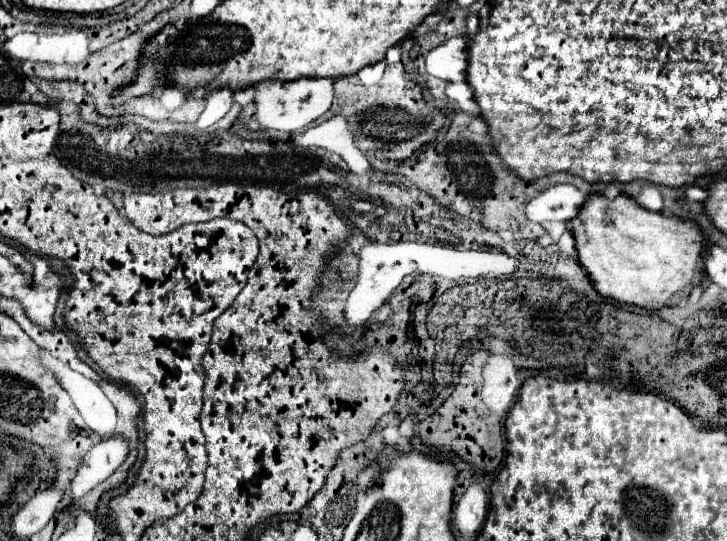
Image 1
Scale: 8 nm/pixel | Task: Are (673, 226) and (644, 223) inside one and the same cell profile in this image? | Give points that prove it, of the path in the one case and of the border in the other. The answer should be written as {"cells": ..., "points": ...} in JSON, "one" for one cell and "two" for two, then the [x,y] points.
{"cells":"one","points":[[659,228]]}

